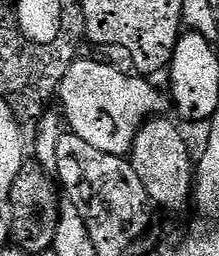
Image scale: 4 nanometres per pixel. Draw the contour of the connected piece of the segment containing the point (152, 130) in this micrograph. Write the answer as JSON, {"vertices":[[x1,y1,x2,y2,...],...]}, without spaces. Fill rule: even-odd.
{"vertices":[[166,117,147,122,134,138,134,148,128,158,136,169,136,177,144,181,150,200,170,211,182,211,192,203,192,192,196,187,196,159,190,156,190,147,177,127,179,124,174,123,169,123]]}

